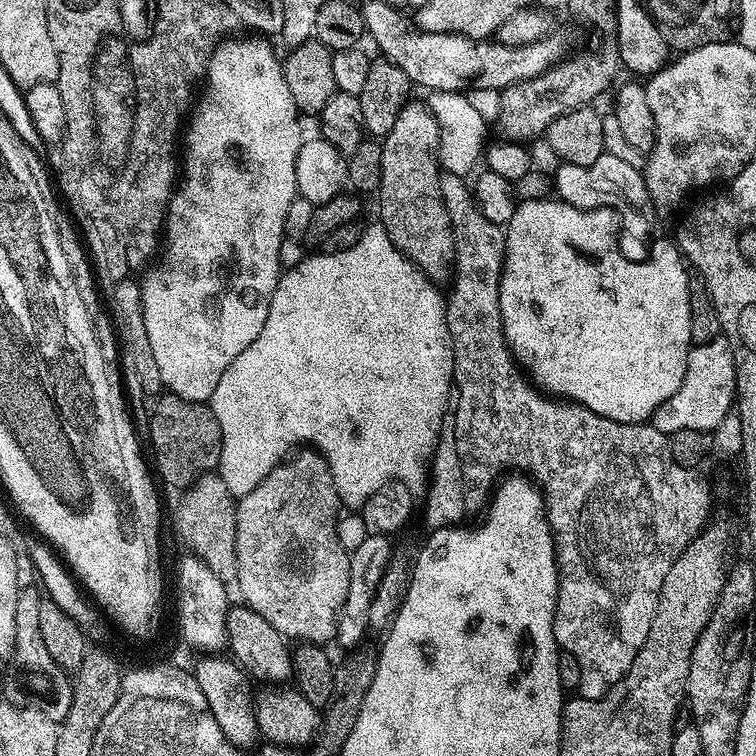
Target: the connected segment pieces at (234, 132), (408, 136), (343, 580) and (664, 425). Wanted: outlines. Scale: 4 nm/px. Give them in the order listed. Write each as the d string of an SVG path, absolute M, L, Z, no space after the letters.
M234 38L225 39L223 42L215 45L214 51L211 53L207 63L206 75L209 78L209 86L207 87L207 97L203 104L200 104L199 112L196 112L196 118L192 121L191 132L188 133L188 146L182 151L182 175L178 180L178 187L173 191L172 197L168 200L168 211L164 217L164 226L162 229L162 251L159 253L160 261L156 265L153 263L151 267L143 273L142 283L140 286L140 294L142 296L142 310L144 311L144 321L146 322L146 335L150 337L150 350L154 350L154 362L158 362L158 374L160 375L160 383L173 396L181 396L184 400L211 401L214 394L214 386L218 386L218 381L222 379L222 374L226 374L226 370L230 366L230 362L234 362L234 358L238 358L238 354L242 354L242 350L246 350L246 346L250 346L250 342L254 342L254 338L258 338L258 333L262 331L262 326L266 326L266 314L270 314L270 302L274 298L274 290L280 281L280 273L282 265L280 265L280 247L286 241L286 233L284 231L284 223L286 222L286 210L290 210L290 202L298 195L295 182L295 162L298 158L299 148L302 143L302 135L300 136L300 120L298 109L294 98L290 98L290 86L286 86L286 78L284 77L284 65L281 57L275 56L272 53L272 48L267 39L256 38L260 40L232 40Z
M409 102L398 114L394 126L382 137L382 182L378 189L378 223L388 231L397 250L433 284L444 286L456 270L456 243L450 214L442 198L438 163L440 135L427 103Z
M300 450L289 455L278 467L270 470L270 474L266 474L266 478L262 478L262 482L258 482L258 486L254 486L254 490L250 490L250 494L236 500L238 578L235 587L240 588L240 596L244 599L241 601L258 614L262 614L262 618L266 618L266 622L270 622L270 626L274 626L274 630L281 632L289 641L300 640L296 642L324 646L327 645L327 640L331 641L336 635L336 623L340 617L342 602L346 602L346 590L350 590L350 552L347 547L344 549L344 544L340 541L340 532L336 529L336 515L339 512L342 512L342 505L334 486L334 478L330 474L330 466L326 462L326 458L315 450Z
M721 334L710 342L697 344L688 349L688 361L686 362L686 374L682 378L682 386L658 406L658 410L652 414L651 424L659 432L671 434L678 430L702 430L709 433L710 424L720 424L728 416L728 411L733 411L736 398L736 363L732 352L732 341L727 336Z

